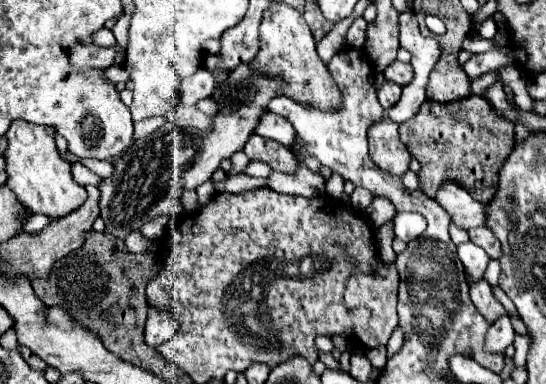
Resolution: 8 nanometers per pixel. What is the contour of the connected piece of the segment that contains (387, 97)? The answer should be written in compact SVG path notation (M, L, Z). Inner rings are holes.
M386 80L386 82L378 88L378 100L380 100L382 108L392 108L392 106L398 102L400 92L402 92L402 88L400 88L398 84L392 84L392 82Z

